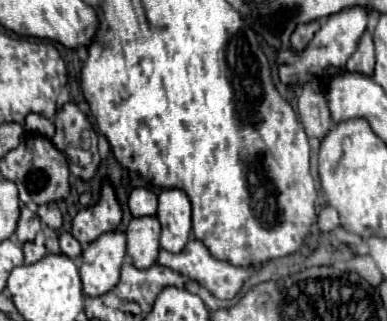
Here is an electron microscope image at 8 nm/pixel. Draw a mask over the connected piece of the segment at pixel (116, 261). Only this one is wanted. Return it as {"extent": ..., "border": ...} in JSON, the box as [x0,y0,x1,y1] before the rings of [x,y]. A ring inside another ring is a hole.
{"extent":[79,230,125,296],"border":[[[117,230],[99,236],[83,250],[83,266],[79,272],[85,296],[101,296],[115,288],[125,258],[125,242],[125,234]]]}

